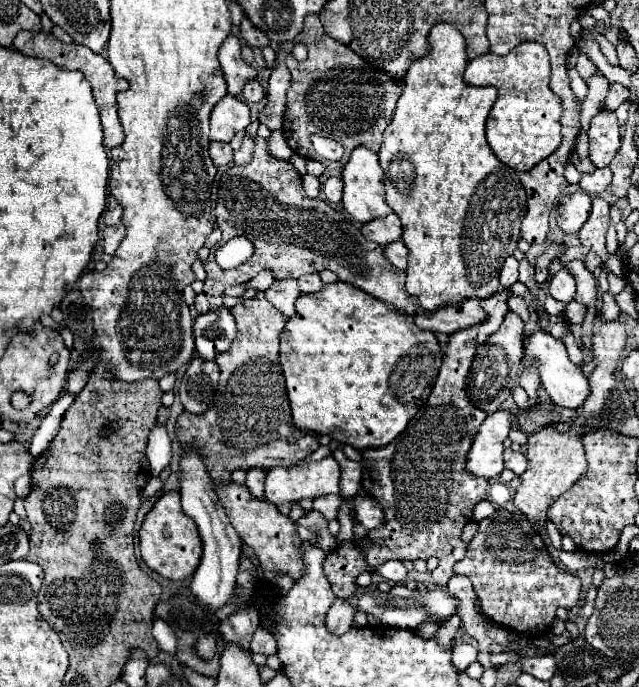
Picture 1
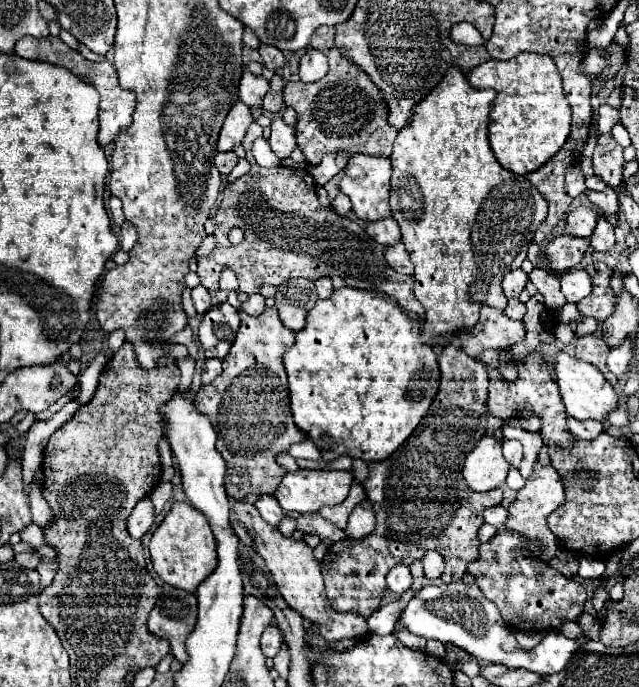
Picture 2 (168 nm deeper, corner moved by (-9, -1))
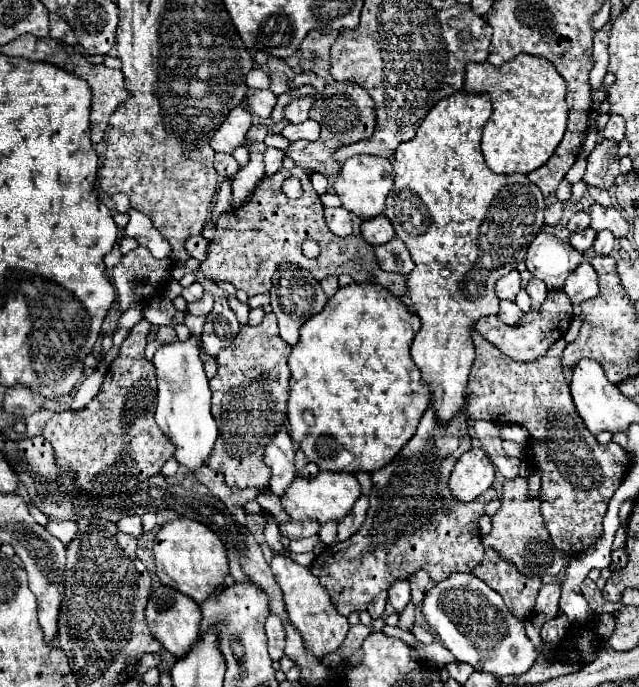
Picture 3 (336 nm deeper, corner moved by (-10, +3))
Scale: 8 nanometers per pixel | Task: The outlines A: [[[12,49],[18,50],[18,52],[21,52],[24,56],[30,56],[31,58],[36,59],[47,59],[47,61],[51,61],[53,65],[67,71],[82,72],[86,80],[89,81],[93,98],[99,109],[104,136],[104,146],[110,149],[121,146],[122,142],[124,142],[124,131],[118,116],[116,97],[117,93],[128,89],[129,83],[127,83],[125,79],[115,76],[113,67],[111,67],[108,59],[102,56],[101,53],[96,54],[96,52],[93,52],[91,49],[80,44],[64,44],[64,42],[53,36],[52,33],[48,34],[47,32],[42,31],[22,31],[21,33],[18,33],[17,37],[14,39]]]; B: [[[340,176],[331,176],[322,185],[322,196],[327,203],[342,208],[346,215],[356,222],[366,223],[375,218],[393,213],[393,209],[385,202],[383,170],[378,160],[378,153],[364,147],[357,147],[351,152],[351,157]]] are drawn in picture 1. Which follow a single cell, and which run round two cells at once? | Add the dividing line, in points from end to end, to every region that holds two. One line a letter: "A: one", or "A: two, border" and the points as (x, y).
A: one
B: two, border (340, 176), (342, 185), (341, 207)

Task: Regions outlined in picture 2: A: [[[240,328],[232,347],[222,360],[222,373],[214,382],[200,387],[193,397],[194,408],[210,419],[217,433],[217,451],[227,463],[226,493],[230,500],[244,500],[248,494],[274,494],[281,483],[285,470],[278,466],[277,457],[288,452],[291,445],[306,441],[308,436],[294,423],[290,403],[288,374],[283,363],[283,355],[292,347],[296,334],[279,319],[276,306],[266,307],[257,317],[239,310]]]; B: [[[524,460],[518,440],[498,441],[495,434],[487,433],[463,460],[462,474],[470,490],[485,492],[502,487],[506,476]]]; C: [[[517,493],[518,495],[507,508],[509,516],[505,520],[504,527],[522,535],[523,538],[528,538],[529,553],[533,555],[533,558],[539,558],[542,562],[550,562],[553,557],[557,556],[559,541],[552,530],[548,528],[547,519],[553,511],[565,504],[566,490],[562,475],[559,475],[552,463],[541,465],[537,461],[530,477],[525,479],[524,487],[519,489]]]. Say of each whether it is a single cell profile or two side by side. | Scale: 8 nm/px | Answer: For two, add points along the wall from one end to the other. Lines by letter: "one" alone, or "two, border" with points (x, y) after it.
A: one
B: two, border (502, 441), (502, 455), (512, 468)
C: one

